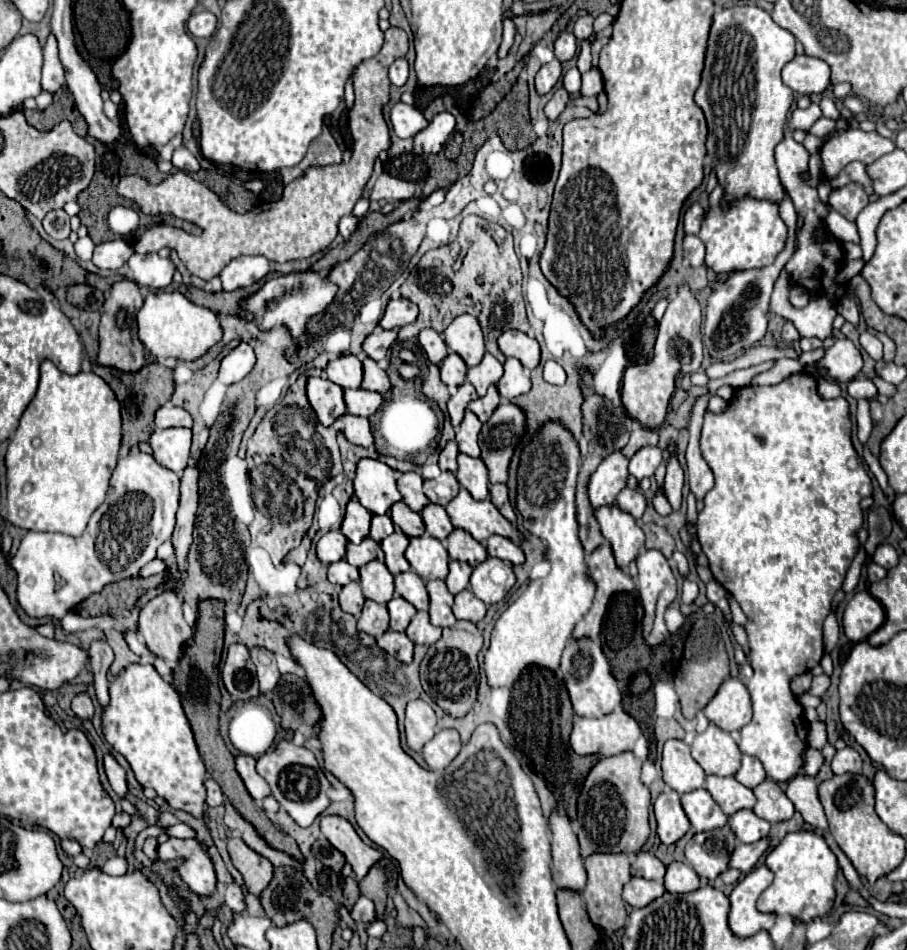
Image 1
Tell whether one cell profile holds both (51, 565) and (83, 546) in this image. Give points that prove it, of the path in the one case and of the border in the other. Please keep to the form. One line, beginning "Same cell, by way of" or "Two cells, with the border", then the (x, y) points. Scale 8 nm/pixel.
Same cell, by way of (66, 555)

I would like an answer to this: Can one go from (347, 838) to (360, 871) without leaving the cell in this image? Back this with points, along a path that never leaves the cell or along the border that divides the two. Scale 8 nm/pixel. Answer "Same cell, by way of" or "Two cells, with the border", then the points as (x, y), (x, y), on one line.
Same cell, by way of (358, 855)

